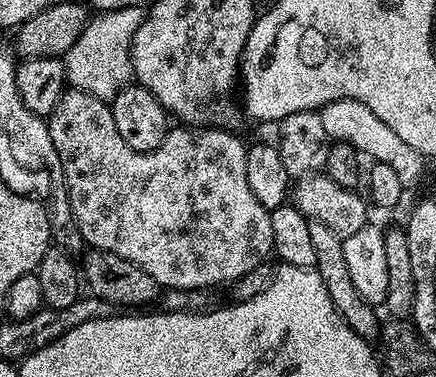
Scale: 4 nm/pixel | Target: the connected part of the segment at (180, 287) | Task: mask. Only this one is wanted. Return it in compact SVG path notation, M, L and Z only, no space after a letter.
M66 89L61 94L60 101L55 105L53 112L47 116L51 141L55 141L55 153L59 153L59 161L63 165L65 174L64 186L69 189L69 200L73 216L82 240L94 251L115 253L143 269L143 273L151 273L155 277L158 288L172 289L175 291L199 291L210 289L216 283L232 284L233 280L243 277L243 273L255 269L255 265L266 262L273 249L271 237L271 217L268 209L255 201L255 193L251 193L251 185L247 182L247 157L245 156L246 144L241 144L241 139L229 129L219 127L194 127L192 125L173 125L163 137L163 145L154 151L136 151L123 141L119 128L115 126L113 108L106 100L95 97L86 91Z

